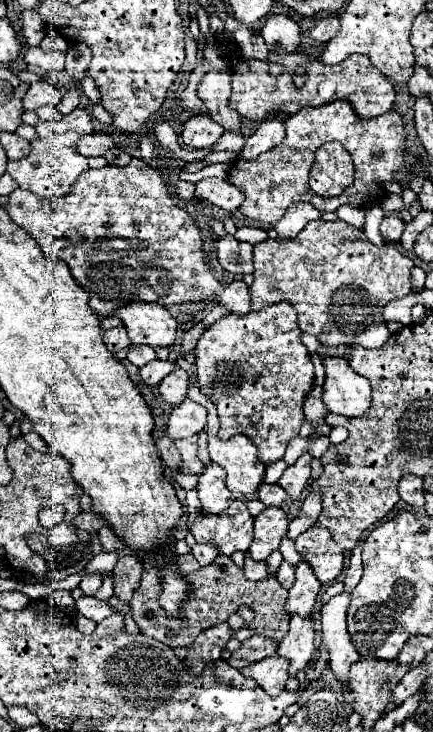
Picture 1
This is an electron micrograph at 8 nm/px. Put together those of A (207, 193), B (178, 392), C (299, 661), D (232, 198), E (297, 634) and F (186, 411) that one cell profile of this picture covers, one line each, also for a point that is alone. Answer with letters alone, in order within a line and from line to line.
A D
B
C E
F

